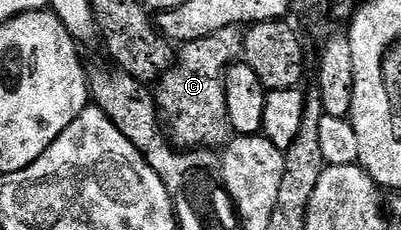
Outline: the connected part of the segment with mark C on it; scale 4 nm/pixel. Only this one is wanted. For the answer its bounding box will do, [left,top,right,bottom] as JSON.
[155,27,243,150]

